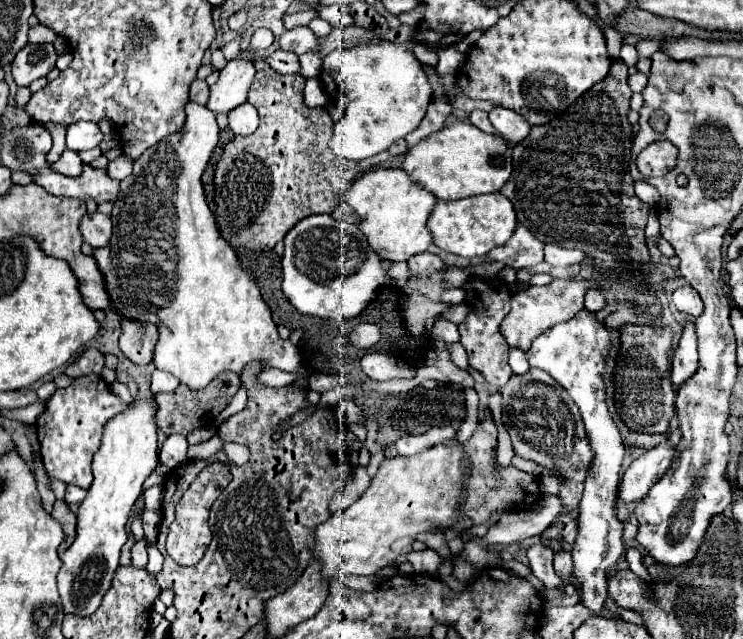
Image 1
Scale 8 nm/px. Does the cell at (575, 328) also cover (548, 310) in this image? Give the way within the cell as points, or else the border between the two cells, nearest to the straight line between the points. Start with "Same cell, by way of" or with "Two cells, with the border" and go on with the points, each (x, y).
Two cells, with the border (527, 352), (530, 350), (536, 337), (543, 335), (557, 324), (573, 319), (580, 311), (584, 310)

